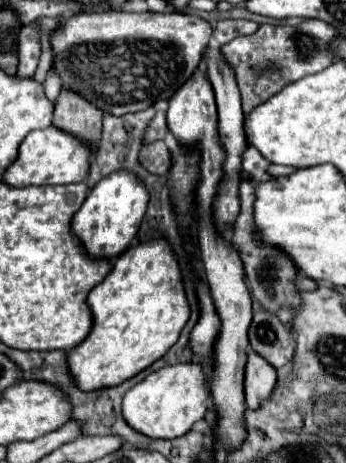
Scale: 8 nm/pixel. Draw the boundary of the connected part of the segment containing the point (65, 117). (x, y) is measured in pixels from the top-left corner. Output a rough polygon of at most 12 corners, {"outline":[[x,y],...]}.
{"outline":[[67,87],[55,127],[97,149],[103,111]]}

